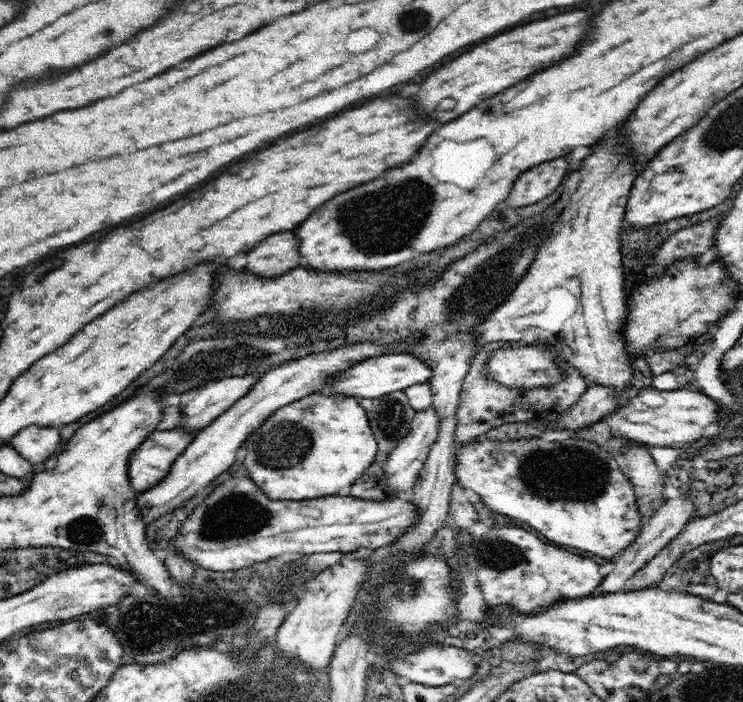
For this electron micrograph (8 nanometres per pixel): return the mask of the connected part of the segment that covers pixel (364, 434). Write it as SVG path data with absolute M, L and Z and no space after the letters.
M312 394L300 402L292 402L276 410L276 414L270 414L244 440L244 466L270 500L338 495L340 490L351 488L356 478L374 462L377 442L360 399L344 395L342 400L336 400L334 396L341 395Z

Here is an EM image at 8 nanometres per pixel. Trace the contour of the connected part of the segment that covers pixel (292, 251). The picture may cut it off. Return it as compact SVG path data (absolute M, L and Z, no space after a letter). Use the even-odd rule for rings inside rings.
M292 230L268 236L246 258L248 258L246 268L258 276L274 278L274 276L286 274L290 268L300 264L298 238Z

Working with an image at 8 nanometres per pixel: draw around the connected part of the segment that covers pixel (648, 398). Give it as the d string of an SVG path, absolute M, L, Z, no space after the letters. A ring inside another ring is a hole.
M641 388L638 394L630 398L628 405L618 406L604 422L609 425L612 434L639 444L654 446L690 446L686 442L694 442L702 438L702 430L706 426L718 422L718 404L700 392L690 390L656 390L656 388Z

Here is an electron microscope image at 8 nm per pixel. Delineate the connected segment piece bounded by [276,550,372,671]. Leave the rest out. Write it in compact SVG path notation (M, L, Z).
M366 550L359 554L357 559L349 558L345 553L333 566L328 566L320 571L314 578L309 578L302 596L295 601L296 608L286 616L280 626L276 638L276 648L289 656L298 658L304 667L310 670L323 670L331 662L336 636L340 634L340 628L346 622L348 613L355 600L361 599L358 595L360 585L365 580L368 570L369 553Z

